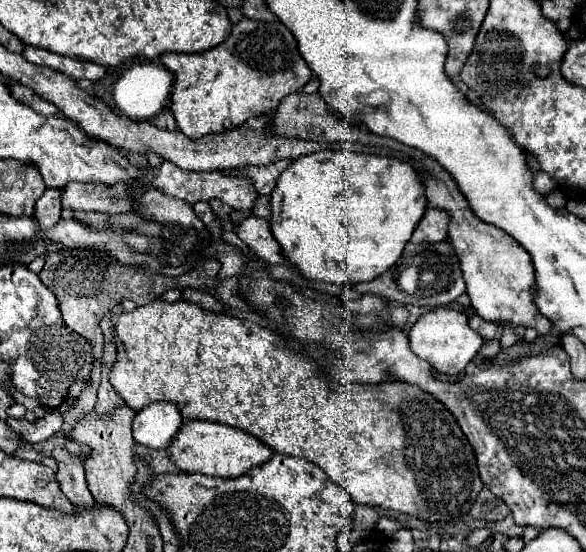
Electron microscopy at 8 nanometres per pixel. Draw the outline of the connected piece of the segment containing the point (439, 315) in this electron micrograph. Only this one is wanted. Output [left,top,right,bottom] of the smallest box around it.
[408,307,484,375]

